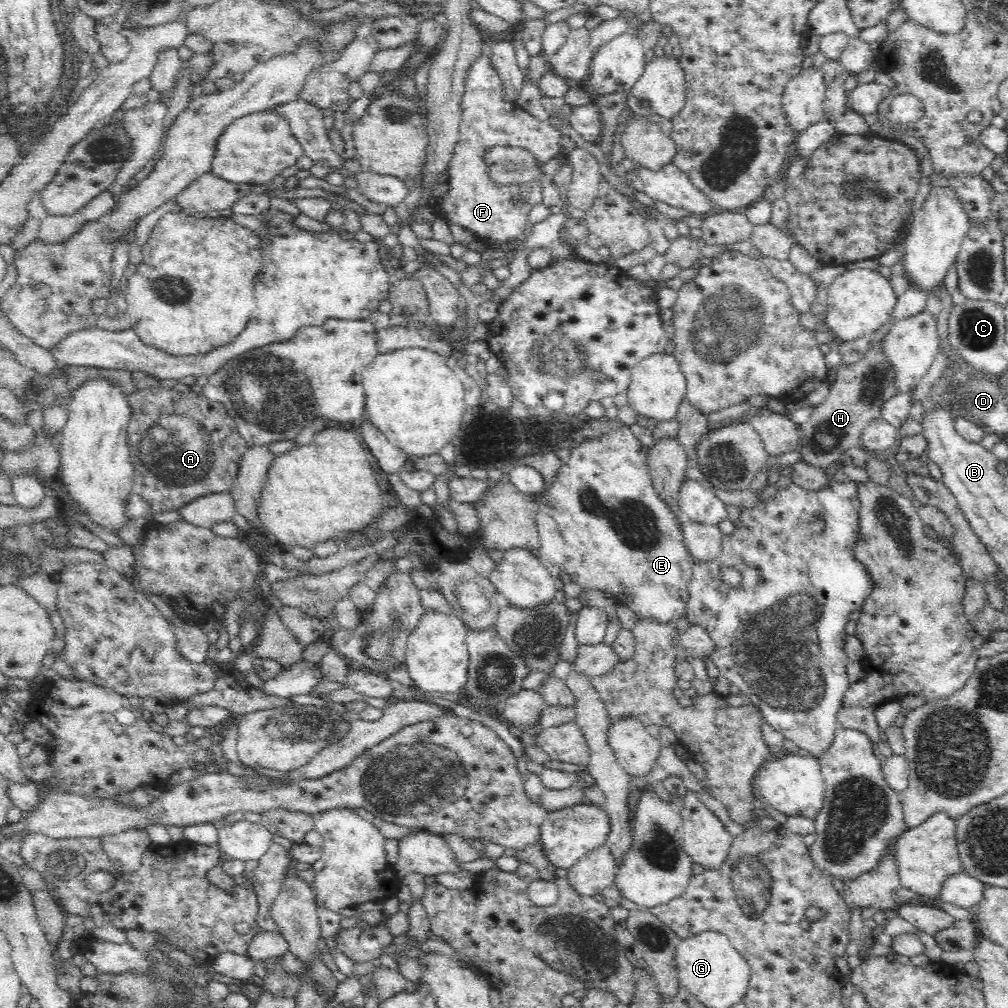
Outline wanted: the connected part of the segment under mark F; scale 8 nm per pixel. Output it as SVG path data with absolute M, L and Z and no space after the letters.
M489 53L480 54L466 78L459 137L444 172L448 174L448 186L443 188L443 192L437 192L439 199L432 207L432 212L438 217L460 226L487 246L518 238L525 231L530 210L543 202L542 175L523 183L496 183L484 161L488 150L504 146L521 148L531 154L531 158L537 162L535 168L540 170L544 164L553 162L566 143L565 137L548 121L540 121L516 103L506 102L502 93L500 78L490 66Z

